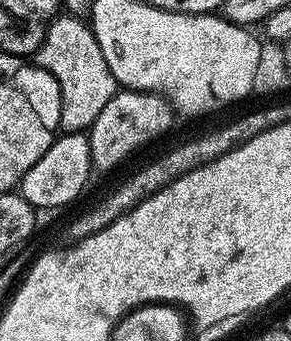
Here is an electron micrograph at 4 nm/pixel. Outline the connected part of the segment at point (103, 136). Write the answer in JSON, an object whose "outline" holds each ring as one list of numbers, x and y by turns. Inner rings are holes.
{"outline":[[124,89,102,107,98,119,94,119,86,136,89,143,91,168,108,173,116,169,135,149,143,147,147,141,160,137,172,125,174,113,171,108,155,93,141,93,139,89]]}

